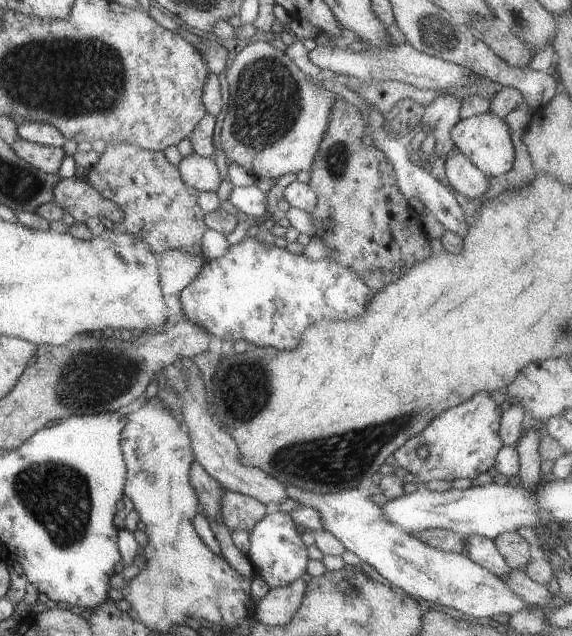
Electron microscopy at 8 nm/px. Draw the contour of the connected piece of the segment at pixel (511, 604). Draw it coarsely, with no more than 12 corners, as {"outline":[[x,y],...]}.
{"outline":[[284,484],[325,531],[420,602],[477,618],[528,605],[461,553],[392,524],[358,487]]}

